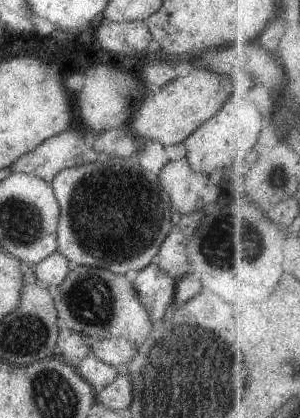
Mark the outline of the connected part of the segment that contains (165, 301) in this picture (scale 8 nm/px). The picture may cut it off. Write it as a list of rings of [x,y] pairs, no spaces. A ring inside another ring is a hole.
[[[152,263],[142,269],[134,280],[134,290],[148,310],[152,322],[160,320],[166,308],[174,302],[176,281],[165,270]]]

